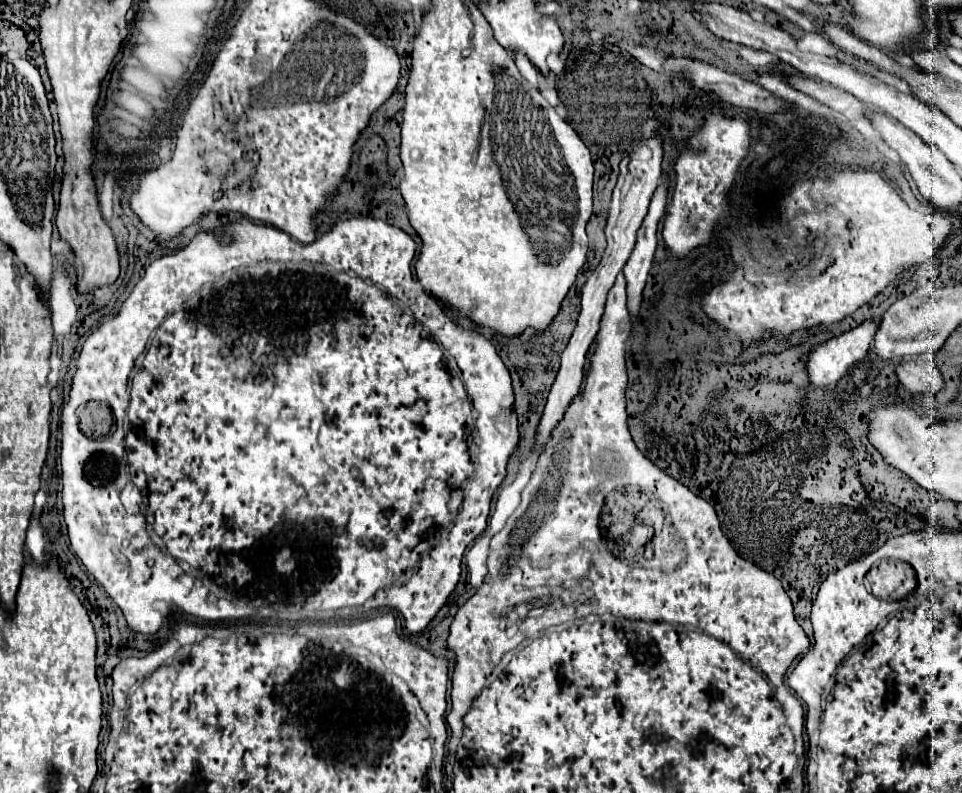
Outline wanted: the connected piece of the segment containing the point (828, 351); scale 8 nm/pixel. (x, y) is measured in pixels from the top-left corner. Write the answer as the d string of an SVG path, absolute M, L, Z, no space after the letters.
M866 320L858 328L816 346L804 360L812 386L834 386L850 370L850 366L868 360L876 328L878 326L872 320Z

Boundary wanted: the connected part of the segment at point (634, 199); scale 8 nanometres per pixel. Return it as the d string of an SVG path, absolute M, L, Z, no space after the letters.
M650 138L650 140L644 140L640 142L630 156L626 156L622 162L620 162L620 176L618 176L618 184L614 188L614 194L612 194L612 204L610 204L610 212L608 212L608 224L606 224L606 240L608 240L608 246L606 246L606 252L602 256L602 262L598 264L598 268L592 272L592 276L588 278L584 290L582 290L582 312L580 312L580 318L578 318L578 324L576 324L576 330L566 346L566 350L562 352L562 366L558 370L558 376L556 376L556 382L548 394L548 402L546 402L546 408L544 408L544 414L542 414L542 420L536 428L536 444L532 446L532 450L536 450L538 454L546 448L548 440L550 440L550 434L552 430L558 426L558 422L564 418L564 412L566 412L566 406L572 402L572 398L578 394L578 388L580 388L580 382L582 382L582 366L584 366L584 354L586 350L590 348L594 336L598 334L598 328L600 328L600 318L604 314L604 302L606 302L606 296L610 292L610 288L614 286L616 282L616 276L622 272L624 264L628 262L628 256L632 254L634 250L634 244L636 244L636 232L648 212L648 206L650 206L650 200L652 200L652 194L658 186L658 180L662 176L662 140L660 138Z

